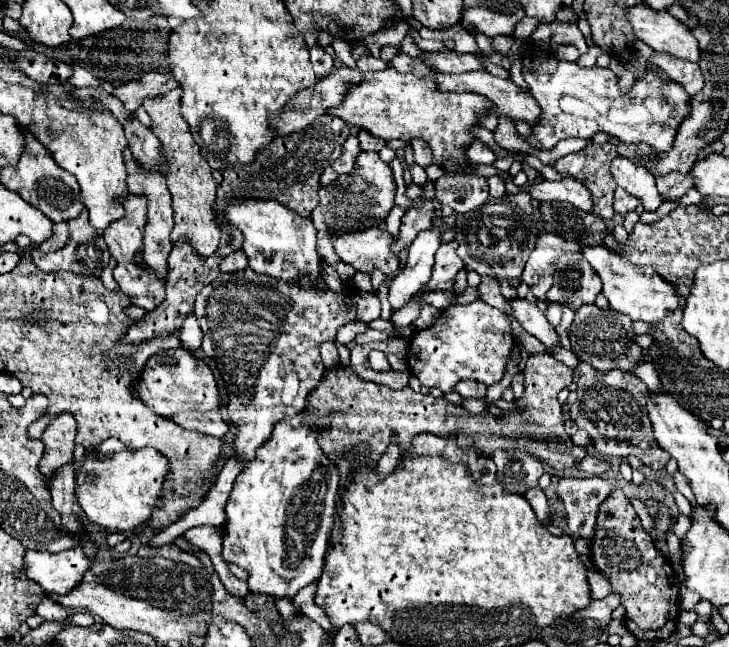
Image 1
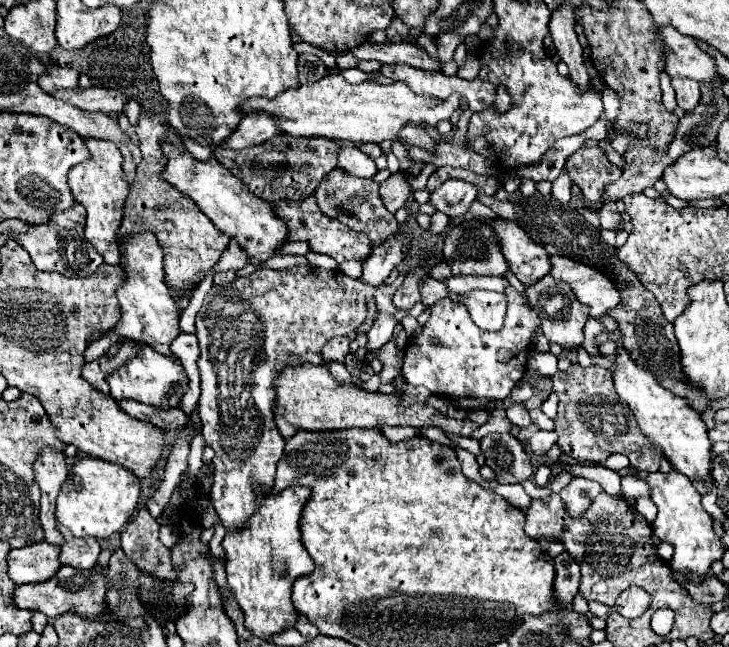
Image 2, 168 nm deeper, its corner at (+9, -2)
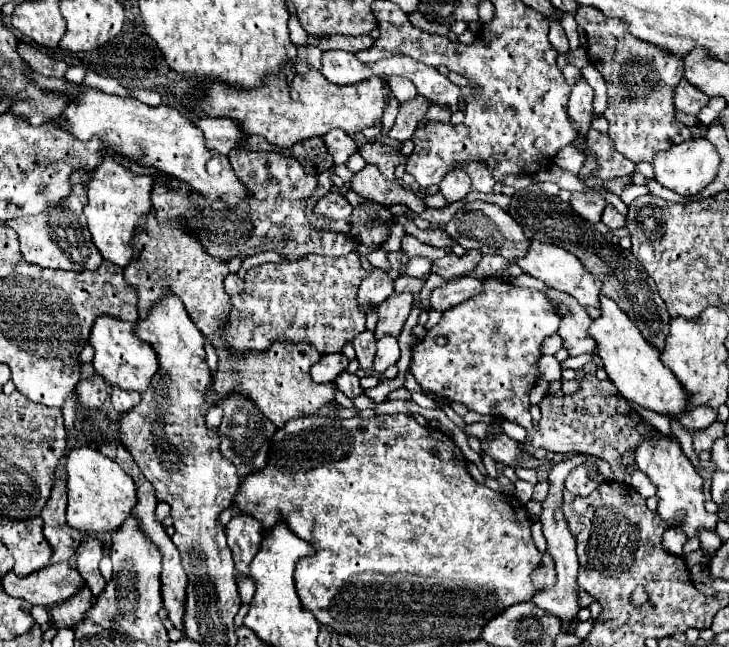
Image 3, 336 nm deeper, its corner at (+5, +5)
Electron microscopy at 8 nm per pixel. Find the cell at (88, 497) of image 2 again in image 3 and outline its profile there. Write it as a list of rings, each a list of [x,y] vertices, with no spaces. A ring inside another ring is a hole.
[[[89,446],[75,448],[67,456],[67,496],[67,524],[87,534],[115,532],[137,504],[133,478],[115,460]]]

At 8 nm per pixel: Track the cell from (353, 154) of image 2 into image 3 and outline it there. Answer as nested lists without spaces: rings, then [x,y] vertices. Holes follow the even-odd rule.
[[[331,130],[329,134],[323,136],[323,140],[325,140],[335,164],[345,164],[359,150],[357,142],[343,130]]]

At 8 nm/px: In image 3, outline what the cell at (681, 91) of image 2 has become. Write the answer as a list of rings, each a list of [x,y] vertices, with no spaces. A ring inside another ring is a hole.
[[[681,80],[675,86],[675,108],[683,110],[685,114],[693,114],[697,116],[697,112],[707,104],[709,98],[705,98],[705,94],[701,94],[701,90],[697,90],[695,86],[689,86],[689,82]]]

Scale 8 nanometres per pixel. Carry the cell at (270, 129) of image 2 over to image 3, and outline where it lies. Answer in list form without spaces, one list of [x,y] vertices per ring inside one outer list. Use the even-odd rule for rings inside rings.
[[[201,118],[197,126],[203,130],[207,146],[219,154],[229,154],[245,138],[241,126],[229,118]]]

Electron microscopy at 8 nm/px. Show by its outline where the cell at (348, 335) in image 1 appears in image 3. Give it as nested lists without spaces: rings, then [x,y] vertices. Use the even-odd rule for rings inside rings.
[[[333,352],[333,354],[325,354],[321,358],[319,364],[315,364],[311,368],[311,378],[315,382],[333,382],[337,374],[341,374],[349,364],[349,358],[343,352]]]

